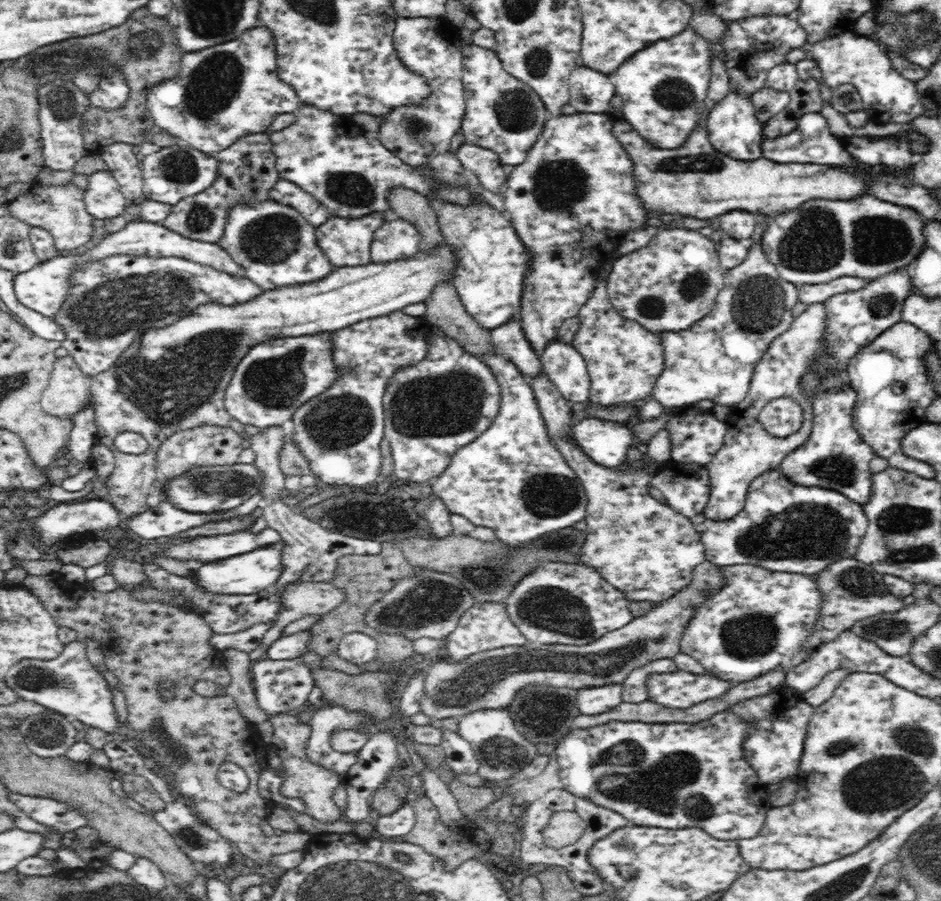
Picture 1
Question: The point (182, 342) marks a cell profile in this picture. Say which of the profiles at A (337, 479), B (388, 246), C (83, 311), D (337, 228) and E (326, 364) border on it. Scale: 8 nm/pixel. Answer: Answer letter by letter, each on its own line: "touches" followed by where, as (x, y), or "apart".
A: touches (365, 319)
B: touches (393, 260)
C: touches (174, 323)
D: touches (352, 264)
E: touches (247, 353)

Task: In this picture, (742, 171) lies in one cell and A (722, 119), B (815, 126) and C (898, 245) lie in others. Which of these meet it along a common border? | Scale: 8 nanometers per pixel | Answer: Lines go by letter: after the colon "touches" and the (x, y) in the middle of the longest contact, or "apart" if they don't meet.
A: touches (710, 141)
B: touches (806, 163)
C: touches (820, 198)

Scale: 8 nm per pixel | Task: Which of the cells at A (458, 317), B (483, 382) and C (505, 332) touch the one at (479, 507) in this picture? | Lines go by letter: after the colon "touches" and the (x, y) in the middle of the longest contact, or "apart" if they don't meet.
A: touches (488, 354)
B: touches (485, 429)
C: touches (513, 363)

